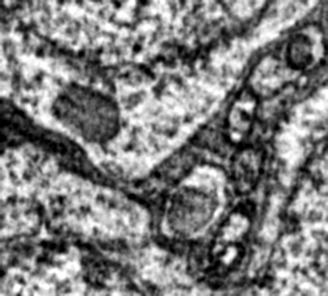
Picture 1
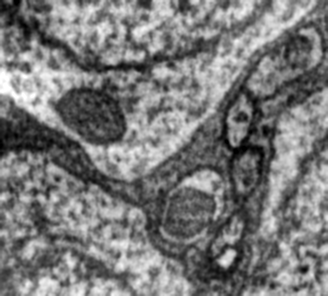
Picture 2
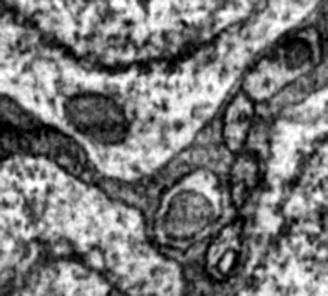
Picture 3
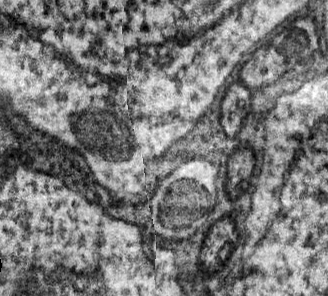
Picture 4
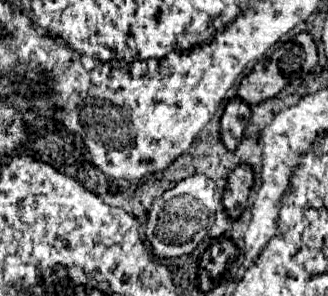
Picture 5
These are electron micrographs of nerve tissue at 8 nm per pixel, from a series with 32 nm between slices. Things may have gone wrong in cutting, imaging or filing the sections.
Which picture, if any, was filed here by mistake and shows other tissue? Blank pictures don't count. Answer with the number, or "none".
none

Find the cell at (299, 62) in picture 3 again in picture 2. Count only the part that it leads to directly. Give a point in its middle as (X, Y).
(303, 51)

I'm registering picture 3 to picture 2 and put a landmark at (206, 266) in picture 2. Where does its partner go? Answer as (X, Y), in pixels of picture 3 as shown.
(206, 266)

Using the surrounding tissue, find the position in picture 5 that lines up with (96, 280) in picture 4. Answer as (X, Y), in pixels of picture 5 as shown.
(95, 267)

